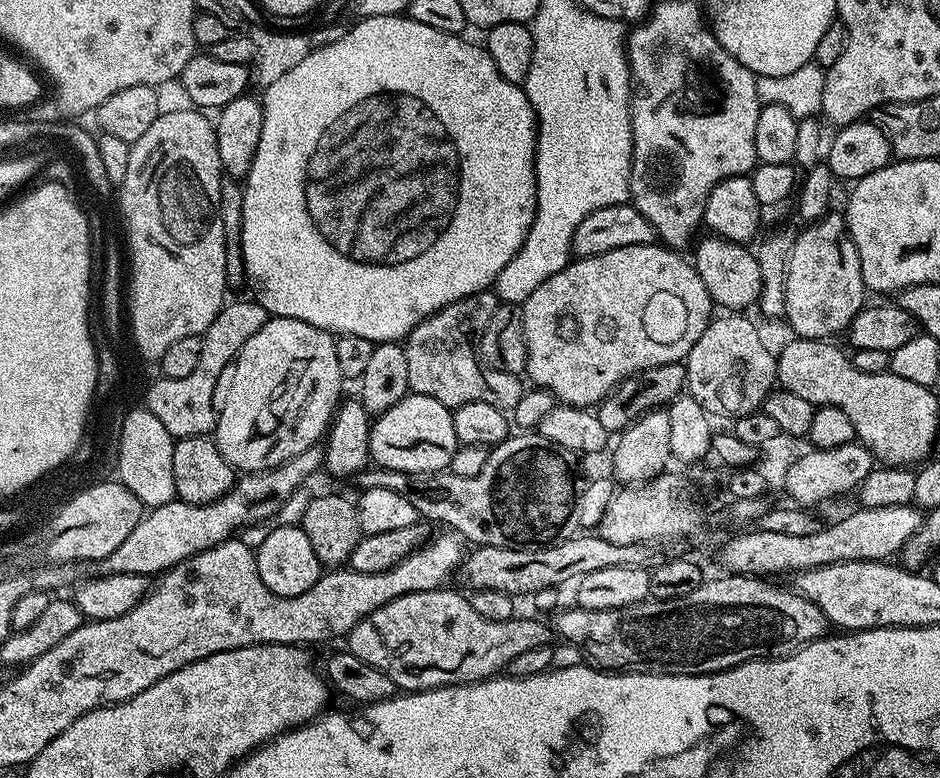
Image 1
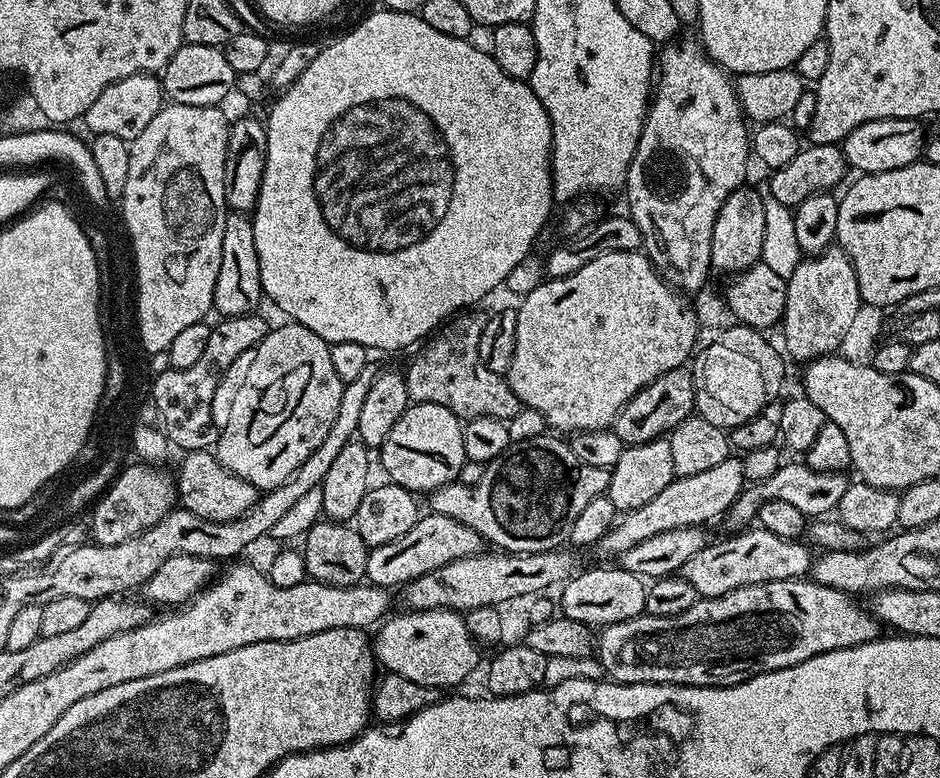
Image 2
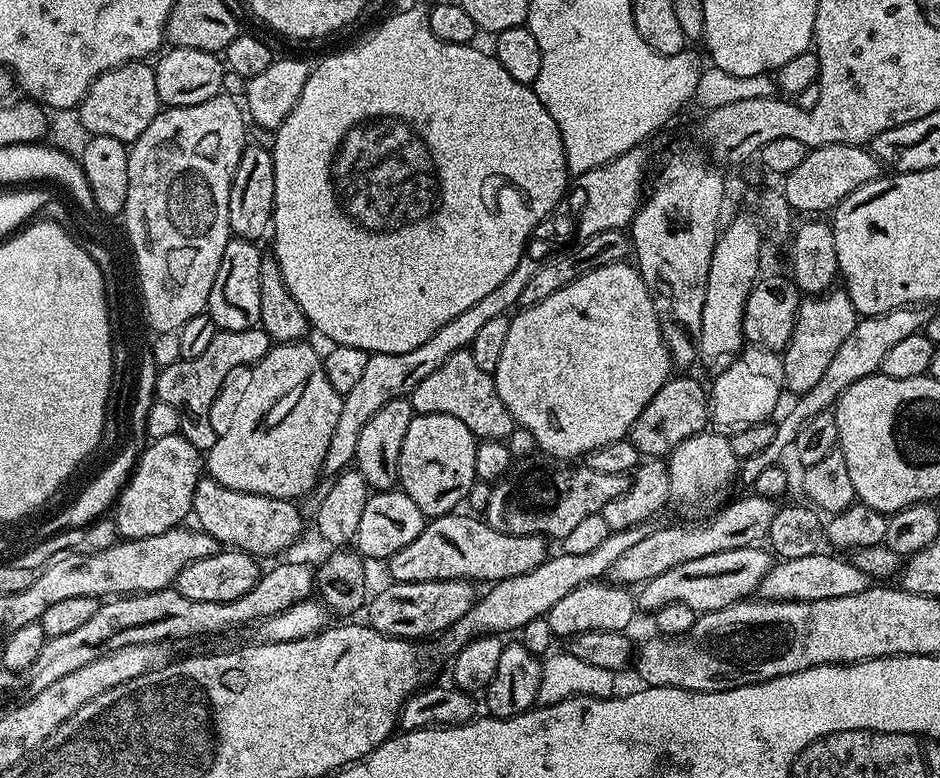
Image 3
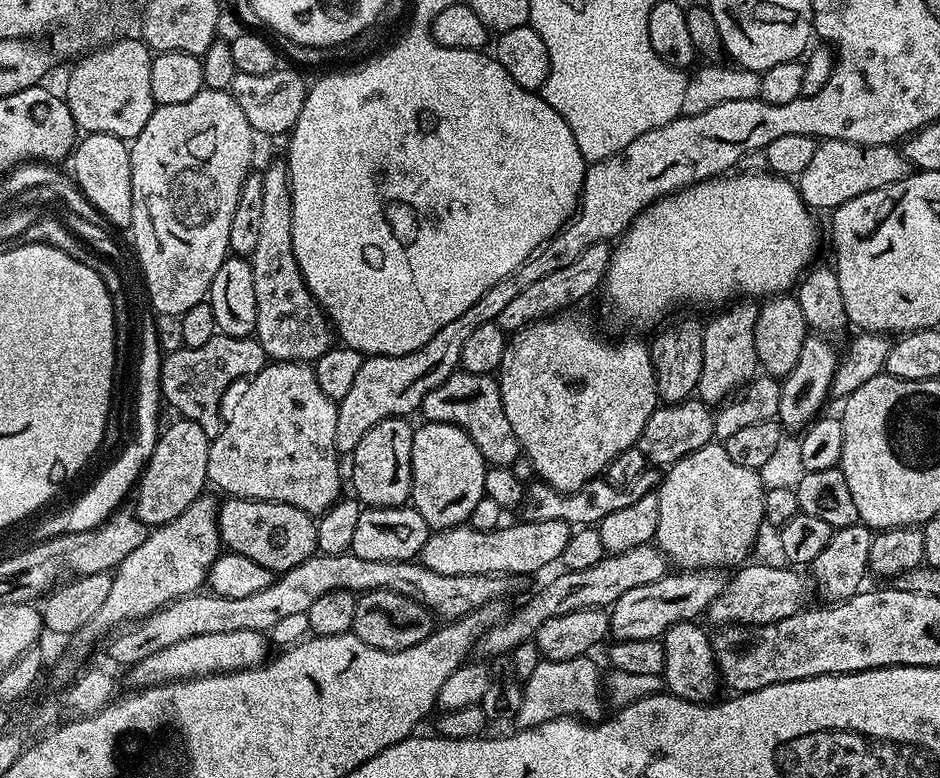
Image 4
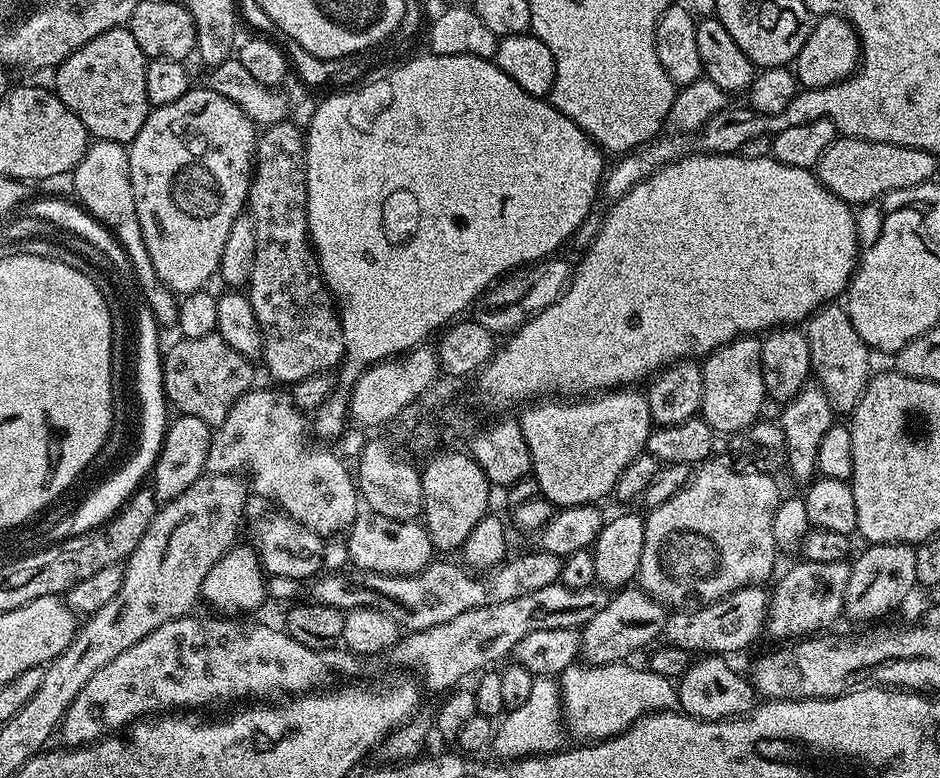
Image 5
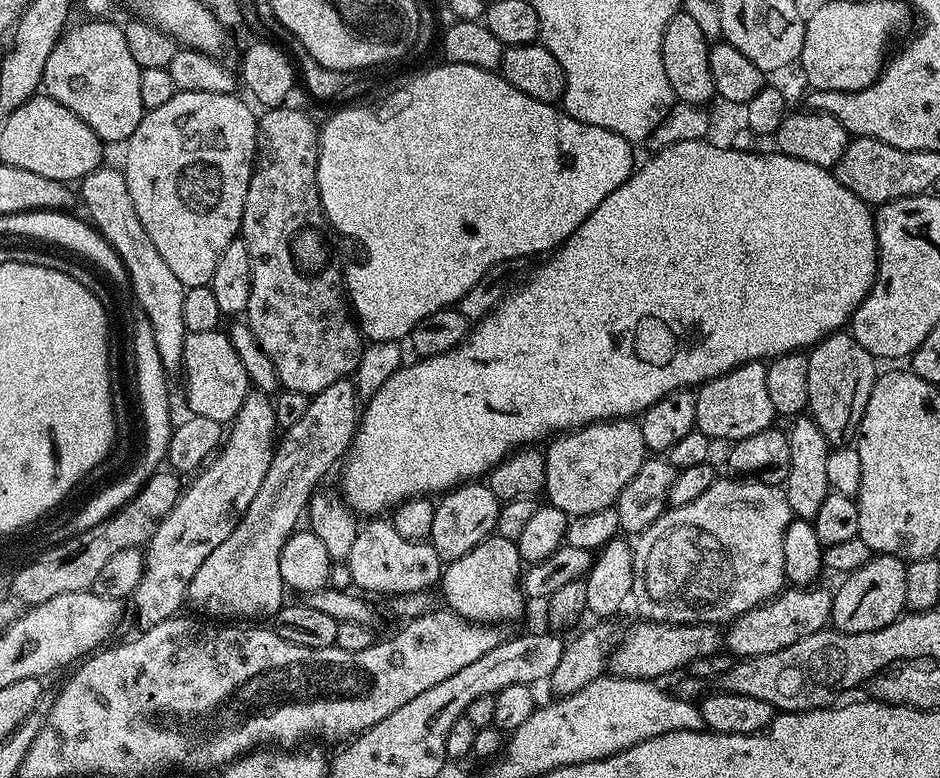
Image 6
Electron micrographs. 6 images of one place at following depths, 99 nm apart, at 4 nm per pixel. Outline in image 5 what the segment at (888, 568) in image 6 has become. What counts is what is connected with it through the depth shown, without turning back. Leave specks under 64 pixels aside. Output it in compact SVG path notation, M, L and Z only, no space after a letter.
M874 544L865 547L865 552L857 560L851 561L850 586L846 586L844 616L852 620L876 620L887 612L892 612L908 595L916 582L916 548L911 544Z

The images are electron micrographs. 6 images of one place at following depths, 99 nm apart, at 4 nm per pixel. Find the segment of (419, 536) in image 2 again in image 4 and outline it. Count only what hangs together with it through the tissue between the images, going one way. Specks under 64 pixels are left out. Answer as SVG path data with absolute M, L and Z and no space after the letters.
M524 520L520 524L512 524L509 528L499 526L492 531L474 529L469 526L459 528L442 528L433 531L428 540L424 543L423 550L418 557L419 563L424 564L430 570L438 570L438 574L490 574L491 576L515 576L523 578L531 572L536 572L539 568L544 568L547 564L556 564L561 559L566 544L574 531L573 525L561 520L551 520L550 522L534 522Z

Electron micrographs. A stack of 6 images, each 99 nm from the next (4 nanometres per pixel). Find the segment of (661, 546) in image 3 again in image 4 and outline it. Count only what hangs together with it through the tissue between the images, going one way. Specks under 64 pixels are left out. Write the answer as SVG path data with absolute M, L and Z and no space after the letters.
M649 542L642 546L634 546L625 552L605 554L594 566L586 570L574 570L573 572L561 571L561 576L556 576L545 588L540 588L528 604L524 604L516 613L505 615L498 624L486 629L478 641L478 648L489 652L492 658L500 658L511 653L513 648L525 640L531 640L542 626L542 622L554 618L558 614L570 614L574 610L586 610L587 608L607 609L626 590L634 590L634 586L650 586L650 582L658 582L669 571L670 565L667 556Z

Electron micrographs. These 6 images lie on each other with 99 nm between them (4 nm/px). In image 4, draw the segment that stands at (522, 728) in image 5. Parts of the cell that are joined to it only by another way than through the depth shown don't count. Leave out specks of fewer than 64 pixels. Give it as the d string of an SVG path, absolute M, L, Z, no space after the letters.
M588 656L578 659L541 659L532 675L523 681L523 700L514 721L515 725L519 729L533 728L542 722L557 720L558 717L564 716L581 718L588 722L602 720L602 672L600 676L597 666L591 660Z

